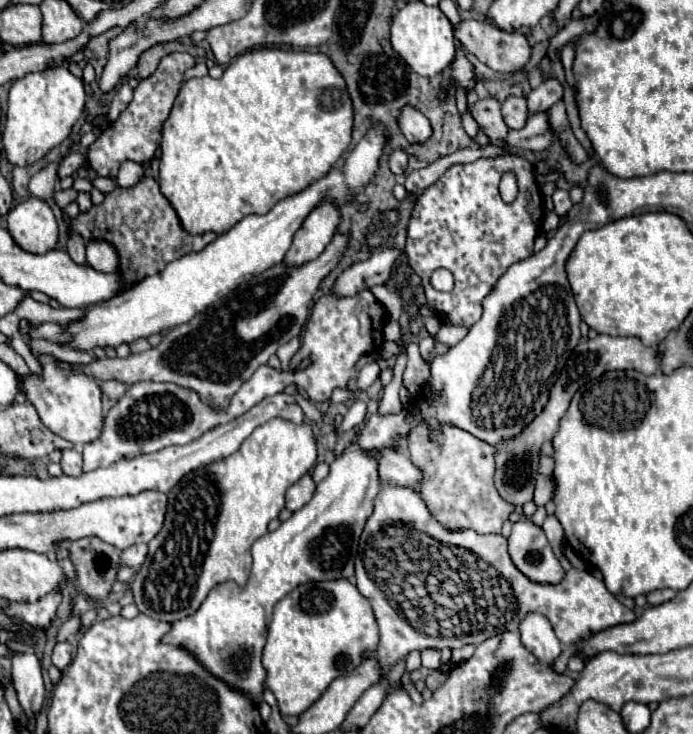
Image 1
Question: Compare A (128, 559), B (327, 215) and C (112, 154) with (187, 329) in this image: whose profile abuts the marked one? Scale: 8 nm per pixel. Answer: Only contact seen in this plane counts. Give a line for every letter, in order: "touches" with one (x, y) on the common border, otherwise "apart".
A: apart
B: touches (311, 259)
C: apart

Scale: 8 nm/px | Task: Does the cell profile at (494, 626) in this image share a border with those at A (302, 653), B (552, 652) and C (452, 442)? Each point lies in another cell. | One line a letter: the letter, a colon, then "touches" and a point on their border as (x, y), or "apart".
A: touches (373, 614)
B: touches (546, 619)
C: touches (449, 527)

